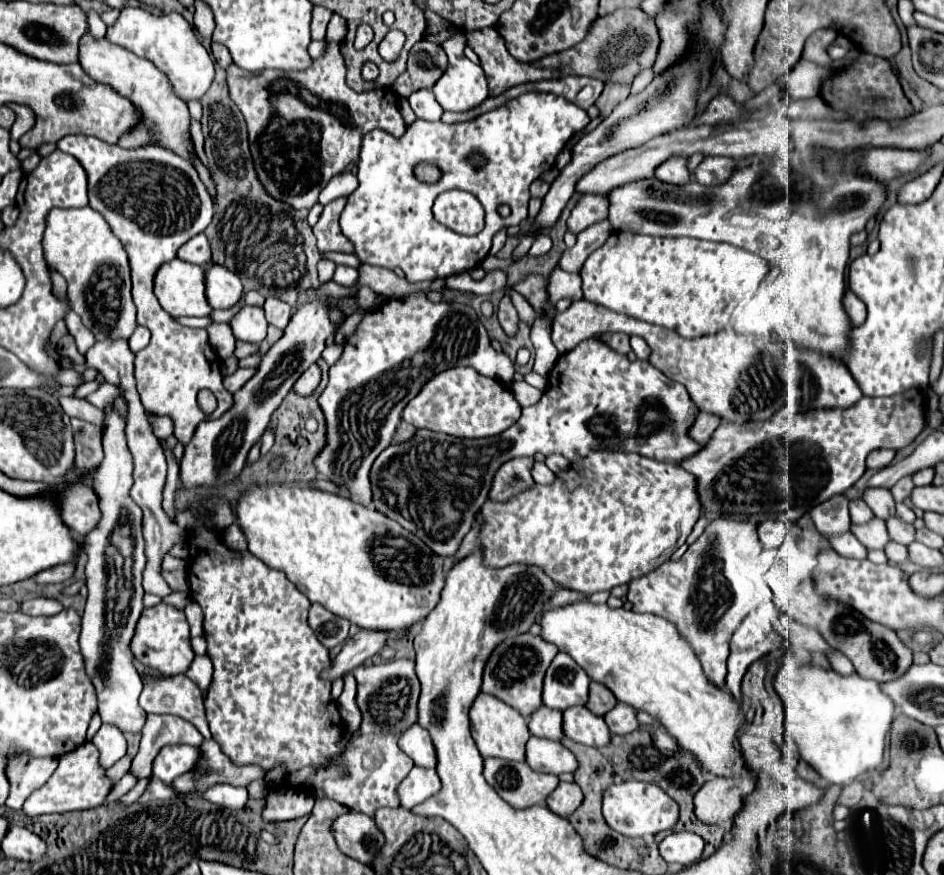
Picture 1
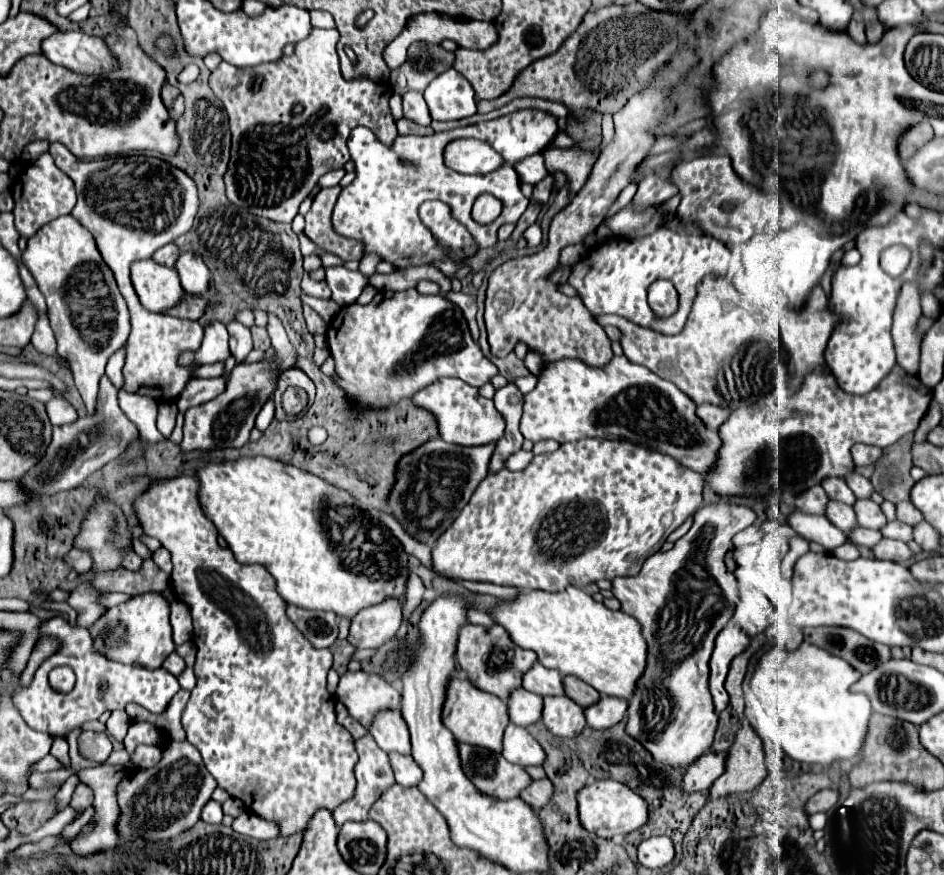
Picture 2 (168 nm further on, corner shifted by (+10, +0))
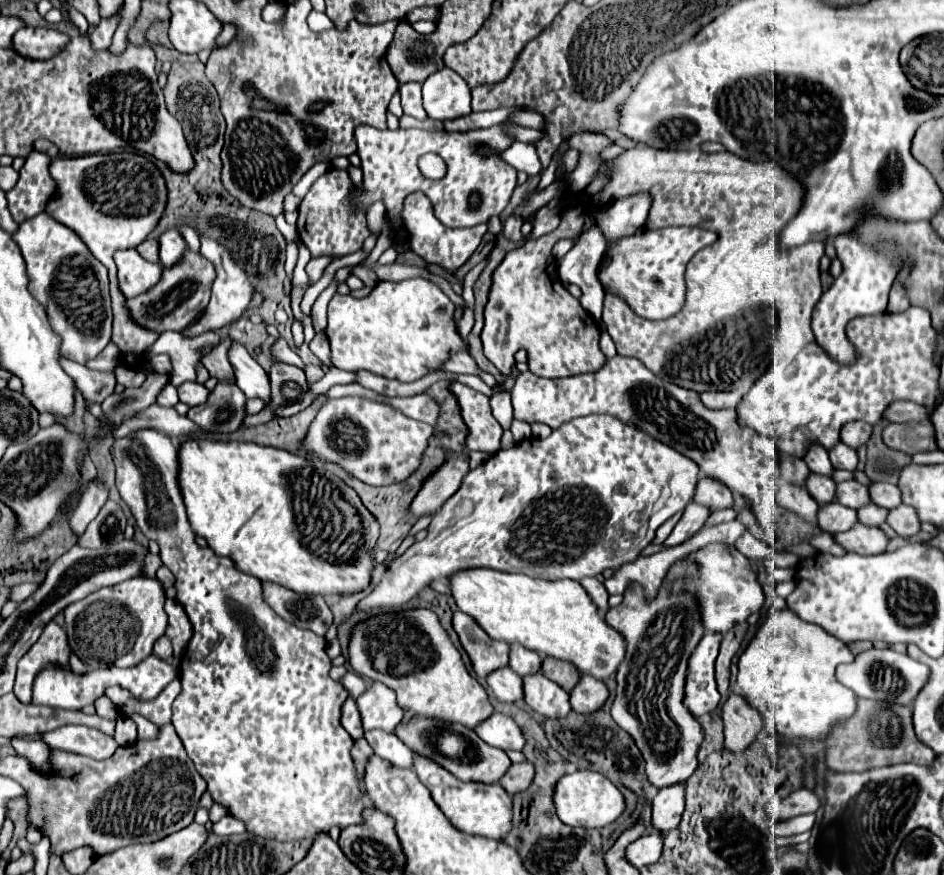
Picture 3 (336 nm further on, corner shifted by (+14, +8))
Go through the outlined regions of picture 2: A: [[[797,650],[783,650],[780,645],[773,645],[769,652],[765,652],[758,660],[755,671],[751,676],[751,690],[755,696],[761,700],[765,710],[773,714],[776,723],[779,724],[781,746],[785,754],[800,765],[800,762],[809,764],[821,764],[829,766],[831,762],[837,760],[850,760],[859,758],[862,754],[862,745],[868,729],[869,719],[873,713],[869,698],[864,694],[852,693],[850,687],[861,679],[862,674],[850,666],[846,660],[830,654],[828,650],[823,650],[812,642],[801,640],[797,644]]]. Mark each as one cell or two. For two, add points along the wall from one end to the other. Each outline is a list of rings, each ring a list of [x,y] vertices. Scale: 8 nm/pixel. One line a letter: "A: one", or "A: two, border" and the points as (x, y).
A: one

